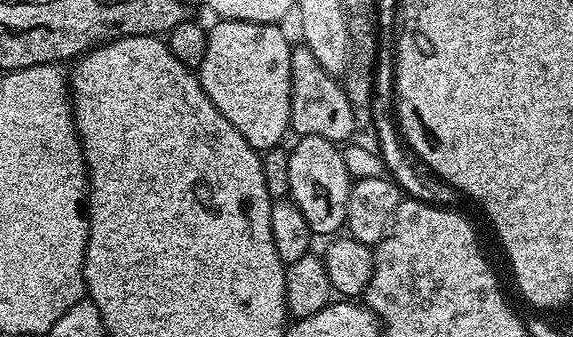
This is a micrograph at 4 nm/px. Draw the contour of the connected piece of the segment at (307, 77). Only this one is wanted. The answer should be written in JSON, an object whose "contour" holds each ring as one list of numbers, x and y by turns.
{"contour":[[303,46,290,49,290,132,295,137,324,138,339,146,353,141,354,128,359,127,352,102,342,89,339,77,328,74,316,59,316,54]]}

